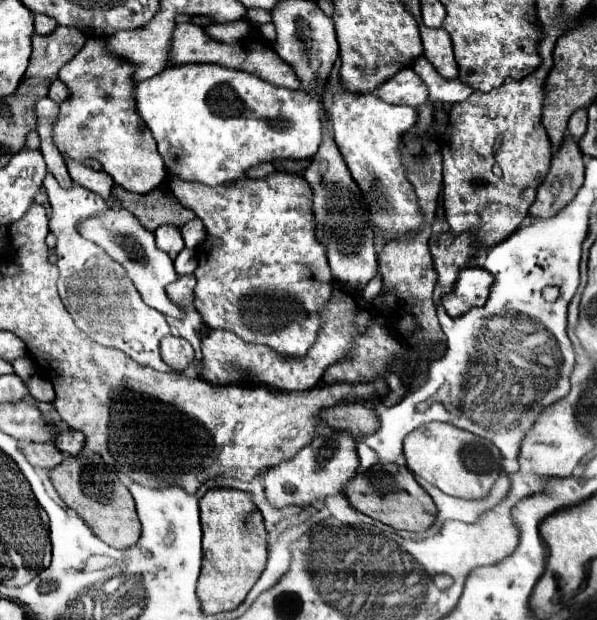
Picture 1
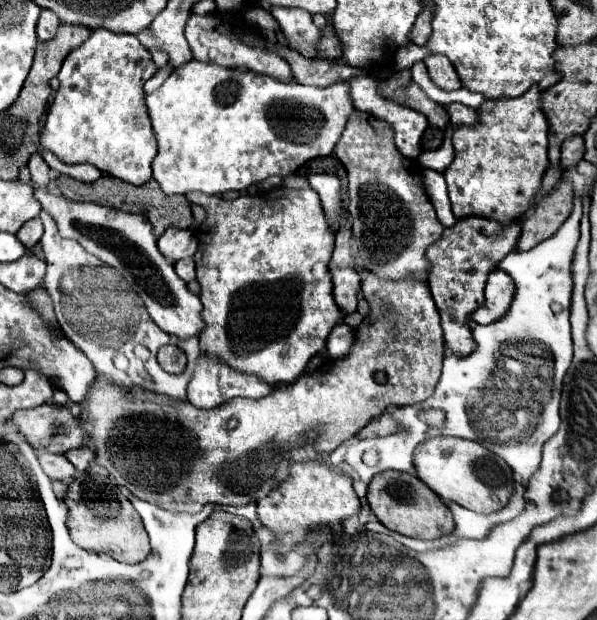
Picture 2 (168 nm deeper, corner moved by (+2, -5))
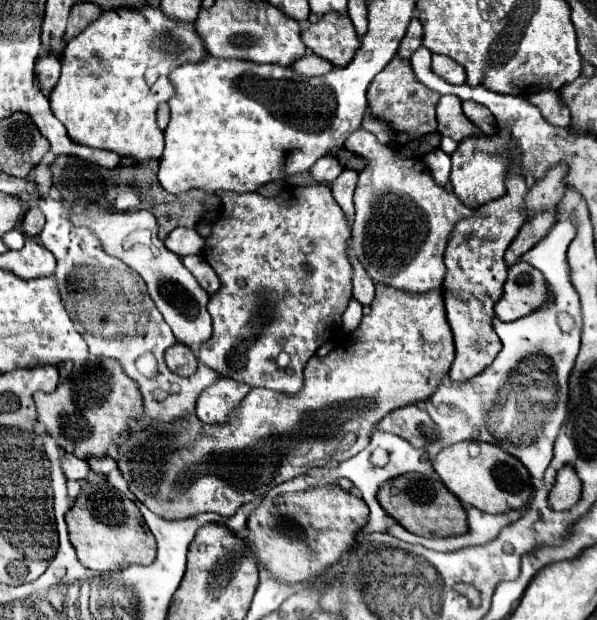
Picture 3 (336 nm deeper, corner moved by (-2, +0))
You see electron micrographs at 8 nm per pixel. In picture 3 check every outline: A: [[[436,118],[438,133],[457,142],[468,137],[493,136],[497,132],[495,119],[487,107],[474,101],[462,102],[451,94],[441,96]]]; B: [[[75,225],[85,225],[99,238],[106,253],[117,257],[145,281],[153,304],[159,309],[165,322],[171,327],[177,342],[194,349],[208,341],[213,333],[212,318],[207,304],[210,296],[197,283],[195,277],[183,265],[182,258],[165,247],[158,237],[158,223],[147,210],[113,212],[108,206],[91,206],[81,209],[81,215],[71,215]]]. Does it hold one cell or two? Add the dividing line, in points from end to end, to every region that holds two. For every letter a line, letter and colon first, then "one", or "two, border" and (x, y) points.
A: two, border (463, 102), (464, 114), (486, 135)
B: one

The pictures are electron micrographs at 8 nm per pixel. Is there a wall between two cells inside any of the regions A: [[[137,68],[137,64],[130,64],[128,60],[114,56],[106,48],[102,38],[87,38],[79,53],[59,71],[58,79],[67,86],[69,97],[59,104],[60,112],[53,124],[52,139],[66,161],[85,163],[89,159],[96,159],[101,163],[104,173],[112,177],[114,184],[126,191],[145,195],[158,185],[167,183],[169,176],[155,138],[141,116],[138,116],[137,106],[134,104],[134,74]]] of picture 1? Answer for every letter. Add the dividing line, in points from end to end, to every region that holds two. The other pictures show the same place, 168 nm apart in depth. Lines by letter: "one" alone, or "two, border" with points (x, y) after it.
A: one

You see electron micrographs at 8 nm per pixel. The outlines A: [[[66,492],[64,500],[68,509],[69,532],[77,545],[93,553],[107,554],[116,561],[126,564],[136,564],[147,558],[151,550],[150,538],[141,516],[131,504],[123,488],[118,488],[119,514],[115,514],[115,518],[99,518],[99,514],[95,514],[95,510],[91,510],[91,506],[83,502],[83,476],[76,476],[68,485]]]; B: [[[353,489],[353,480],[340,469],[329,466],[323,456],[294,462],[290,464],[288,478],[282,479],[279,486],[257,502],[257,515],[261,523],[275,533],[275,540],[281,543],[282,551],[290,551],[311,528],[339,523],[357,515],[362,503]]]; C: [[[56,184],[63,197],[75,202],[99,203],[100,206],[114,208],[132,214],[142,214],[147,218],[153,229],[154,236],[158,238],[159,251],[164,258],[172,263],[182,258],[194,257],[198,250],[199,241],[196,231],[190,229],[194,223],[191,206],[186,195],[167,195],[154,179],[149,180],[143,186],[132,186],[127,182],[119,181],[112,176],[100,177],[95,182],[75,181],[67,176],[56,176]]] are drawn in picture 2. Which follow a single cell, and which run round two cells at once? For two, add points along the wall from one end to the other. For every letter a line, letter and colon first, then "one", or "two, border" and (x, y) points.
A: one
B: one
C: two, border (189, 229), (170, 226), (158, 239)

